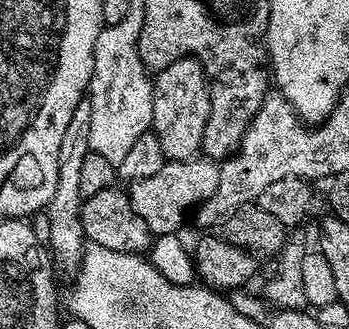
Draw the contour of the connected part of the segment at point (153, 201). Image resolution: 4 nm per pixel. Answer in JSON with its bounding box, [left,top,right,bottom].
[127,156,221,237]

